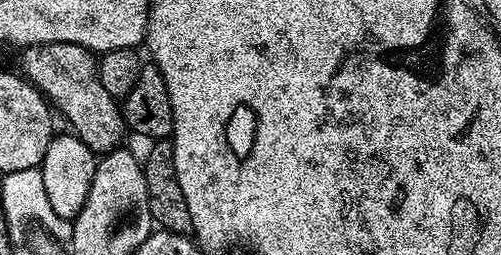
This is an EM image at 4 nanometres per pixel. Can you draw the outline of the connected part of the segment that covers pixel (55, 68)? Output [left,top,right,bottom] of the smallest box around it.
[21,42,124,156]

